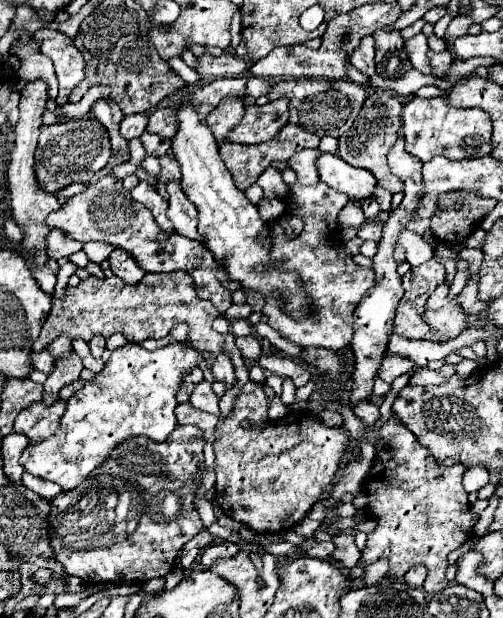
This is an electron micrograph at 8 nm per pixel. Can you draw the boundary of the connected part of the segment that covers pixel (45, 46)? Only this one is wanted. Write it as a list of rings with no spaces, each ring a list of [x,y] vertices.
[[[39,29],[33,35],[33,41],[39,41],[39,49],[47,55],[59,79],[59,97],[57,103],[63,105],[69,101],[69,93],[85,79],[85,61],[81,51],[73,45],[73,39],[55,29]]]

